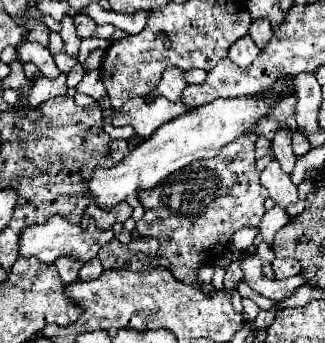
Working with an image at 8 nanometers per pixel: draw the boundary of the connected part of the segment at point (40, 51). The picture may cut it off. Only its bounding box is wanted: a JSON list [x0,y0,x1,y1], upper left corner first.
[18,42,60,78]

